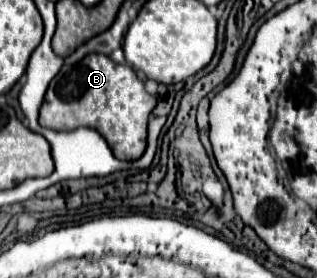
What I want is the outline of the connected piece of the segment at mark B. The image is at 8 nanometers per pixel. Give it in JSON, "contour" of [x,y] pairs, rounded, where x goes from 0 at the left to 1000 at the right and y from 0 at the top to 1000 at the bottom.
{"contour":[[[287,191],[243,234],[199,234],[174,270],[142,335],[123,442],[180,471],[293,457],[331,486],[331,507],[375,572],[426,579],[457,543],[464,428],[489,392],[489,371],[495,356],[457,327],[451,291],[407,234],[375,234],[338,198]]]}

